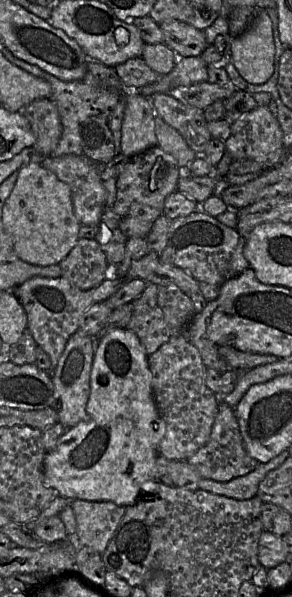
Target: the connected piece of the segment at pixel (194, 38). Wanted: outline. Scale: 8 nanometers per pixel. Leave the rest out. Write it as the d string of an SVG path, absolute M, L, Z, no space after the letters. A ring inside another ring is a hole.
M177 20L166 21L160 25L164 34L164 43L178 57L201 56L209 43L204 30Z

